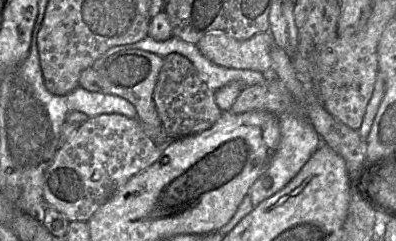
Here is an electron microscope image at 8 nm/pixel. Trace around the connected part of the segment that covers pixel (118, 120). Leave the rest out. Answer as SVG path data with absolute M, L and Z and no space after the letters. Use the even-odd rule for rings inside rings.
M118 113L89 117L61 144L46 170L44 202L64 214L70 222L88 222L96 210L132 176L159 158L161 148L145 134L136 118Z

